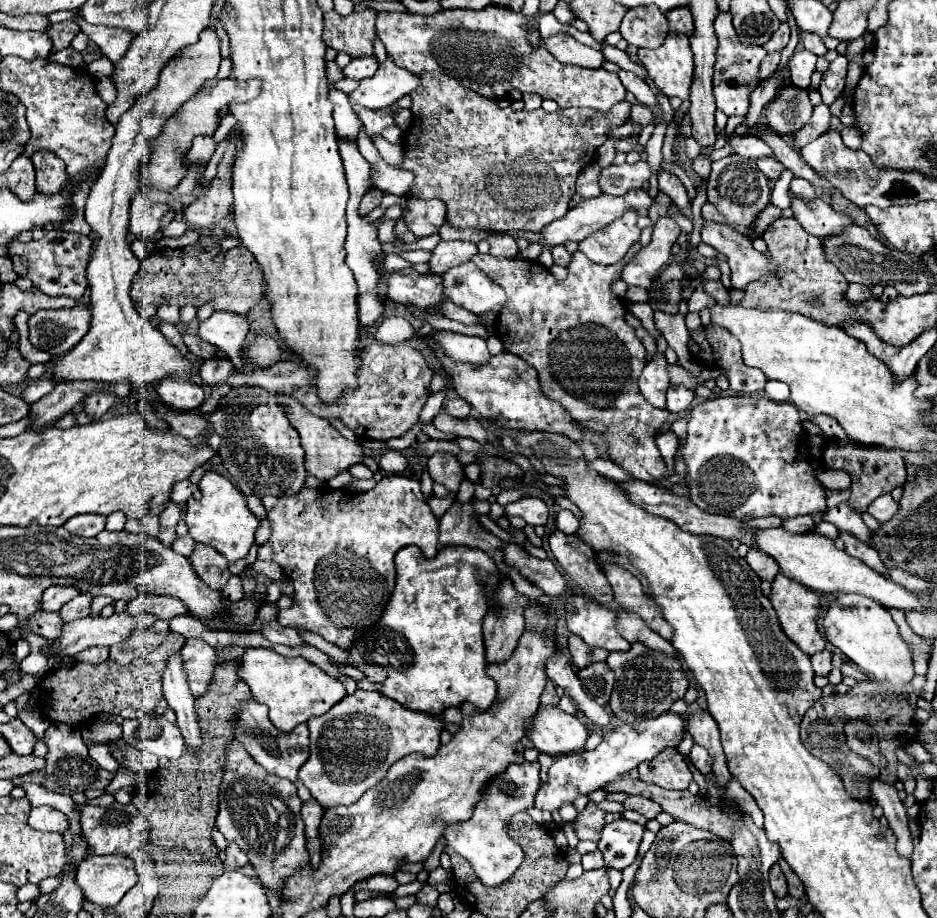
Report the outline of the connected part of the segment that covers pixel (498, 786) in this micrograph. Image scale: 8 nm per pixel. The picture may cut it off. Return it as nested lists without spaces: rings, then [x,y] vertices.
[[[523,762],[523,764],[509,764],[509,768],[489,782],[483,792],[481,802],[477,804],[473,818],[463,824],[451,824],[445,828],[447,846],[451,846],[457,854],[467,858],[471,866],[475,866],[477,876],[485,886],[499,886],[505,882],[523,862],[521,846],[507,836],[507,820],[521,810],[533,808],[535,794],[539,790],[539,764]]]

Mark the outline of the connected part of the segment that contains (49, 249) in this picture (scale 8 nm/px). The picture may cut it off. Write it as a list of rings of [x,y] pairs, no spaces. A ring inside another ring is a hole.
[[[49,230],[41,240],[31,240],[27,244],[11,242],[9,258],[13,262],[13,270],[17,272],[17,276],[31,278],[33,284],[37,288],[41,288],[41,292],[45,292],[47,296],[61,294],[61,296],[71,296],[71,298],[79,300],[87,288],[85,270],[87,270],[91,246],[93,246],[93,242],[83,234],[65,232],[65,230],[61,230],[61,232]]]

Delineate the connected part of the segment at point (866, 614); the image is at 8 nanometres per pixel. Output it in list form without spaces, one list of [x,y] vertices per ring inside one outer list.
[[[839,594],[827,604],[823,630],[833,646],[837,646],[851,662],[871,674],[877,682],[887,682],[893,688],[905,688],[915,676],[911,650],[901,638],[889,610],[885,610],[879,602],[861,594]]]

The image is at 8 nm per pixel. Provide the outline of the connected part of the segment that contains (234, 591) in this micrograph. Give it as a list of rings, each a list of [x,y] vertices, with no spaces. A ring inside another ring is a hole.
[[[231,576],[231,578],[229,578],[229,582],[223,586],[221,594],[223,594],[227,600],[231,600],[231,602],[241,600],[241,598],[243,598],[243,590],[241,590],[241,578],[239,578],[239,576]]]

